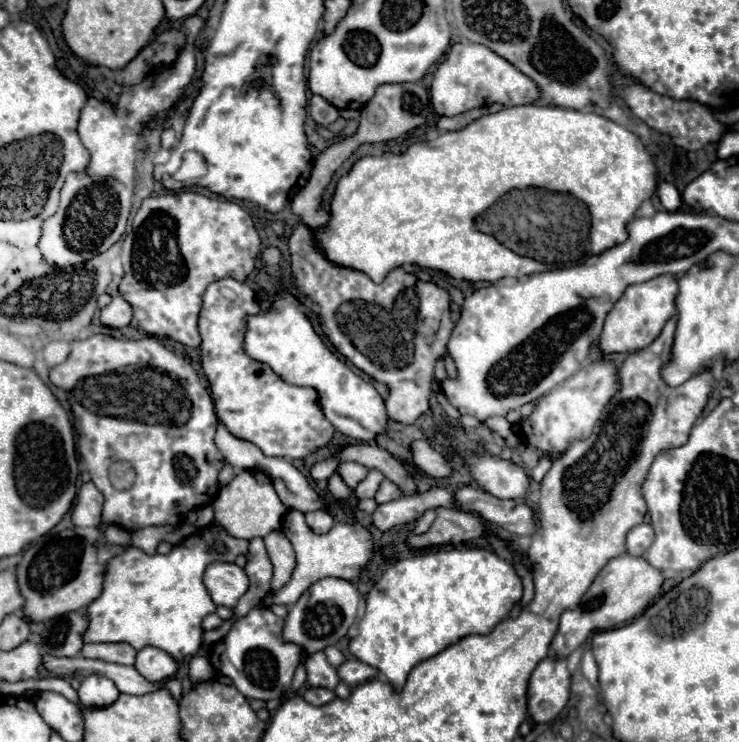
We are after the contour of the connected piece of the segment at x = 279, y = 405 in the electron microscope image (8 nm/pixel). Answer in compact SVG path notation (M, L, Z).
M220 279L206 289L200 313L202 369L210 381L216 415L238 439L250 441L268 457L304 459L332 441L334 427L328 423L312 387L296 387L280 379L266 363L246 355L246 317L258 315L254 291L236 279Z

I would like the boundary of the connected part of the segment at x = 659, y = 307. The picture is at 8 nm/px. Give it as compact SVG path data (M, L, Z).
M658 275L656 279L636 283L624 291L620 301L614 305L614 309L608 313L604 331L602 331L602 353L634 353L646 345L650 345L658 333L662 331L664 323L674 317L674 297L678 293L678 283L672 275Z

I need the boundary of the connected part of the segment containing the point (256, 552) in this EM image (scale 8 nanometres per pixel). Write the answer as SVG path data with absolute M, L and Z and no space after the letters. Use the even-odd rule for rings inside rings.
M252 539L246 559L248 563L244 571L250 577L250 589L234 607L234 615L236 615L234 619L244 617L252 607L258 607L260 599L264 599L264 595L270 591L270 581L272 581L272 561L266 553L262 539Z

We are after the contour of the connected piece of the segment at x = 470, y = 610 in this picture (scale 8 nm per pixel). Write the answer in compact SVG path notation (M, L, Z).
M452 548L450 551L418 552L392 563L366 597L366 613L360 619L360 635L350 641L350 653L376 667L388 683L400 691L414 665L426 661L468 635L488 635L508 617L522 597L522 579L516 567L487 548Z

